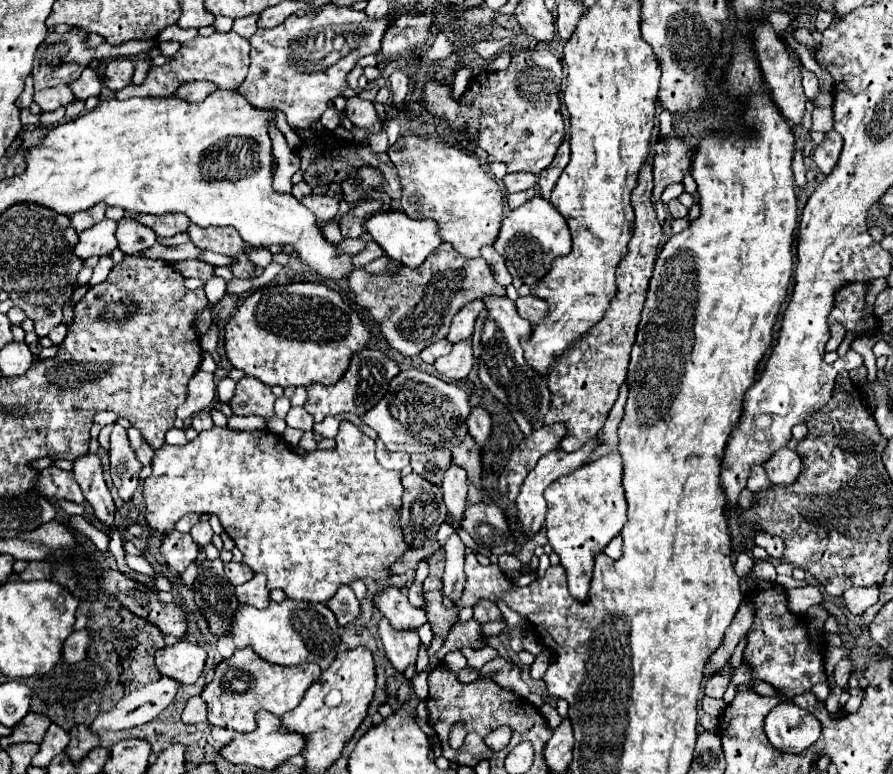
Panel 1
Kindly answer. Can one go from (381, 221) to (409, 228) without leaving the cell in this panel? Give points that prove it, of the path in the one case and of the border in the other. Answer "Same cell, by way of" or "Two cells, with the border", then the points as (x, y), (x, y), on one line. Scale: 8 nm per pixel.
Same cell, by way of (395, 228)

